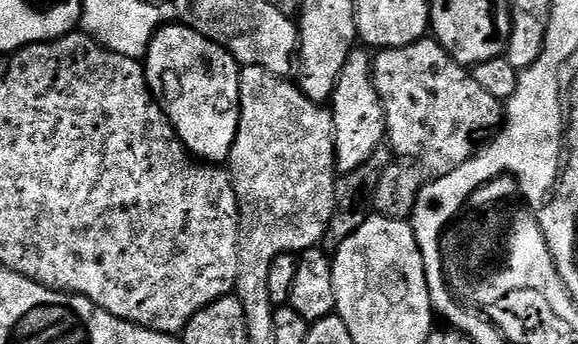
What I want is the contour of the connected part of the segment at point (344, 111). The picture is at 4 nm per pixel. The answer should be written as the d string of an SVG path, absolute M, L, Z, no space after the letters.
M365 48L351 49L338 76L332 98L334 115L334 167L339 174L351 173L375 160L378 144L386 141L386 116L374 86L372 57Z

